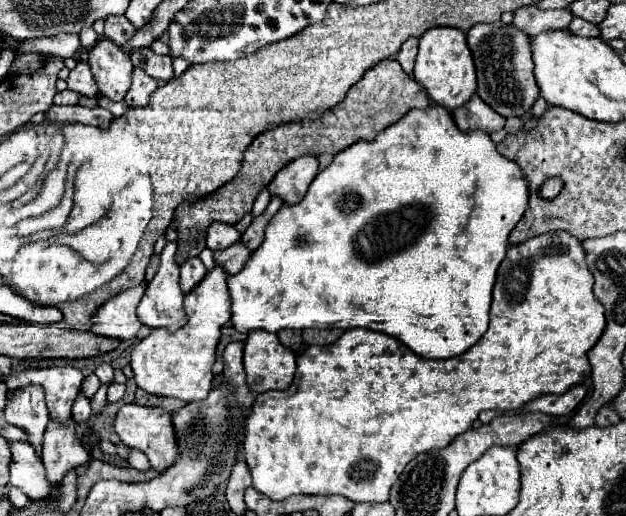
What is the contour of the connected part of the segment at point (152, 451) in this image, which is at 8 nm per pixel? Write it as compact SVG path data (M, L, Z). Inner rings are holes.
M125 404L115 416L115 432L119 434L121 442L127 448L143 452L149 458L151 468L155 472L167 470L179 458L177 436L175 436L175 428L173 428L173 422L171 422L171 414L161 410L161 408L147 408L147 406L139 406L139 404Z

